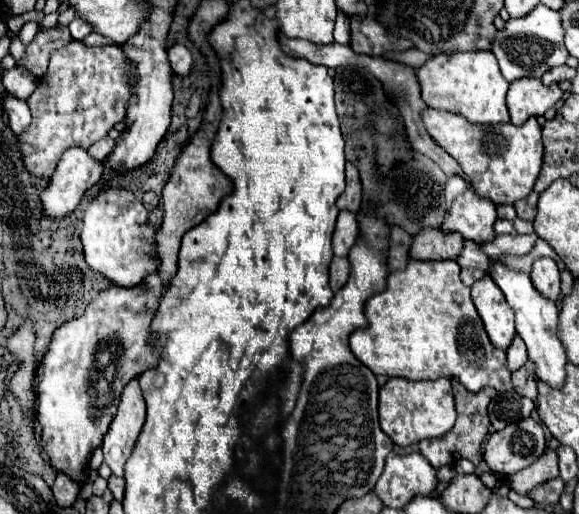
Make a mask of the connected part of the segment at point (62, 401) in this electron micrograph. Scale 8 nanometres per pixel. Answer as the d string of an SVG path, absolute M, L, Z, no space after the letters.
M150 274L142 284L134 288L120 288L120 286L110 286L108 290L100 292L90 308L80 318L74 318L66 324L62 324L52 342L50 348L44 356L42 362L42 378L38 378L36 384L36 420L42 426L42 436L40 444L46 450L50 458L50 466L56 472L64 472L66 476L74 478L74 482L82 484L88 468L88 460L92 452L102 444L102 438L108 432L108 426L116 414L116 406L120 402L120 394L124 386L144 374L146 370L152 370L158 366L160 354L156 354L148 346L148 336L150 336L150 322L158 310L160 296L164 292L166 284L162 278L156 274Z

